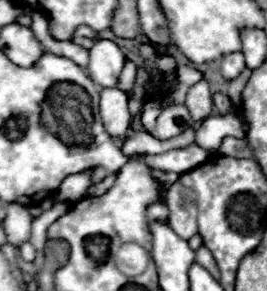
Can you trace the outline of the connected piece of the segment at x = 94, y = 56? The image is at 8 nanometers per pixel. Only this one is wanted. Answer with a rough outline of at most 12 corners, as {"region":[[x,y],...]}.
{"region":[[98,38],[86,72],[98,86],[118,82],[126,58],[116,42]]}

